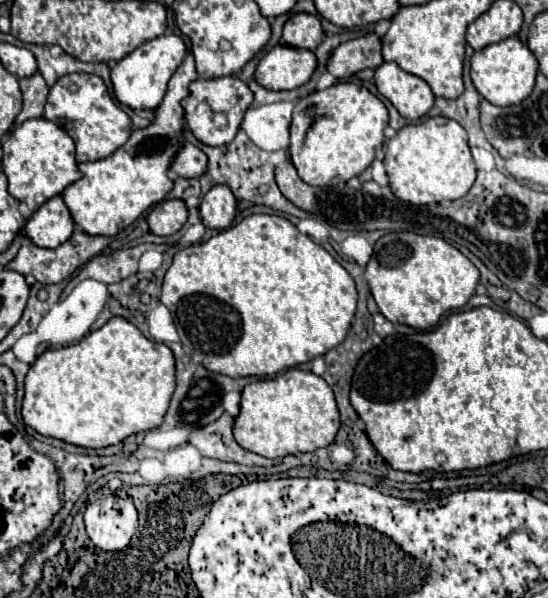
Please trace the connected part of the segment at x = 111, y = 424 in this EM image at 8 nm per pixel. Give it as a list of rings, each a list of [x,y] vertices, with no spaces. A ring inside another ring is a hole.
[[[112,317],[104,327],[88,333],[78,343],[44,351],[36,363],[30,365],[24,387],[22,419],[26,425],[40,435],[62,439],[70,445],[100,449],[120,443],[128,435],[160,427],[176,387],[174,355],[164,343],[146,339],[124,317]]]

